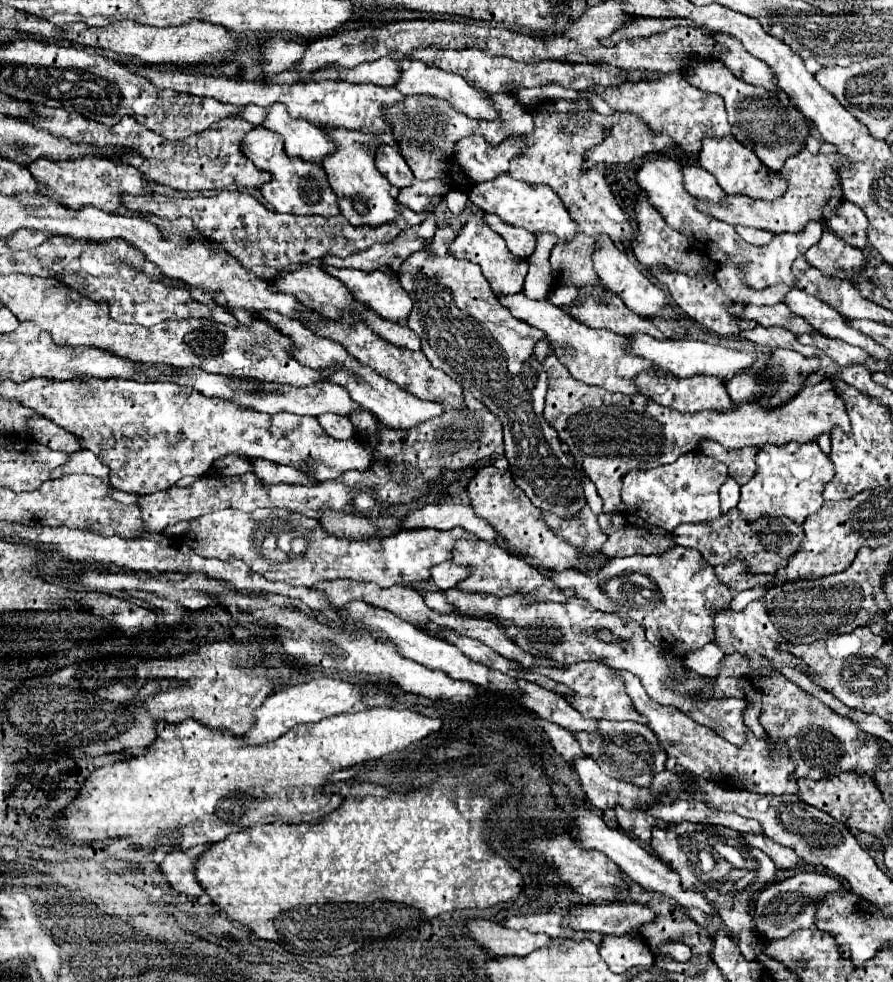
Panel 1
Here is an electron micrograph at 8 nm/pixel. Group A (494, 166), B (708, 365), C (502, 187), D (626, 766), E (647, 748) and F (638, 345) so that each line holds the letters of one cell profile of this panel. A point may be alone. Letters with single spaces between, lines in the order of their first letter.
A
B F
C
D E

